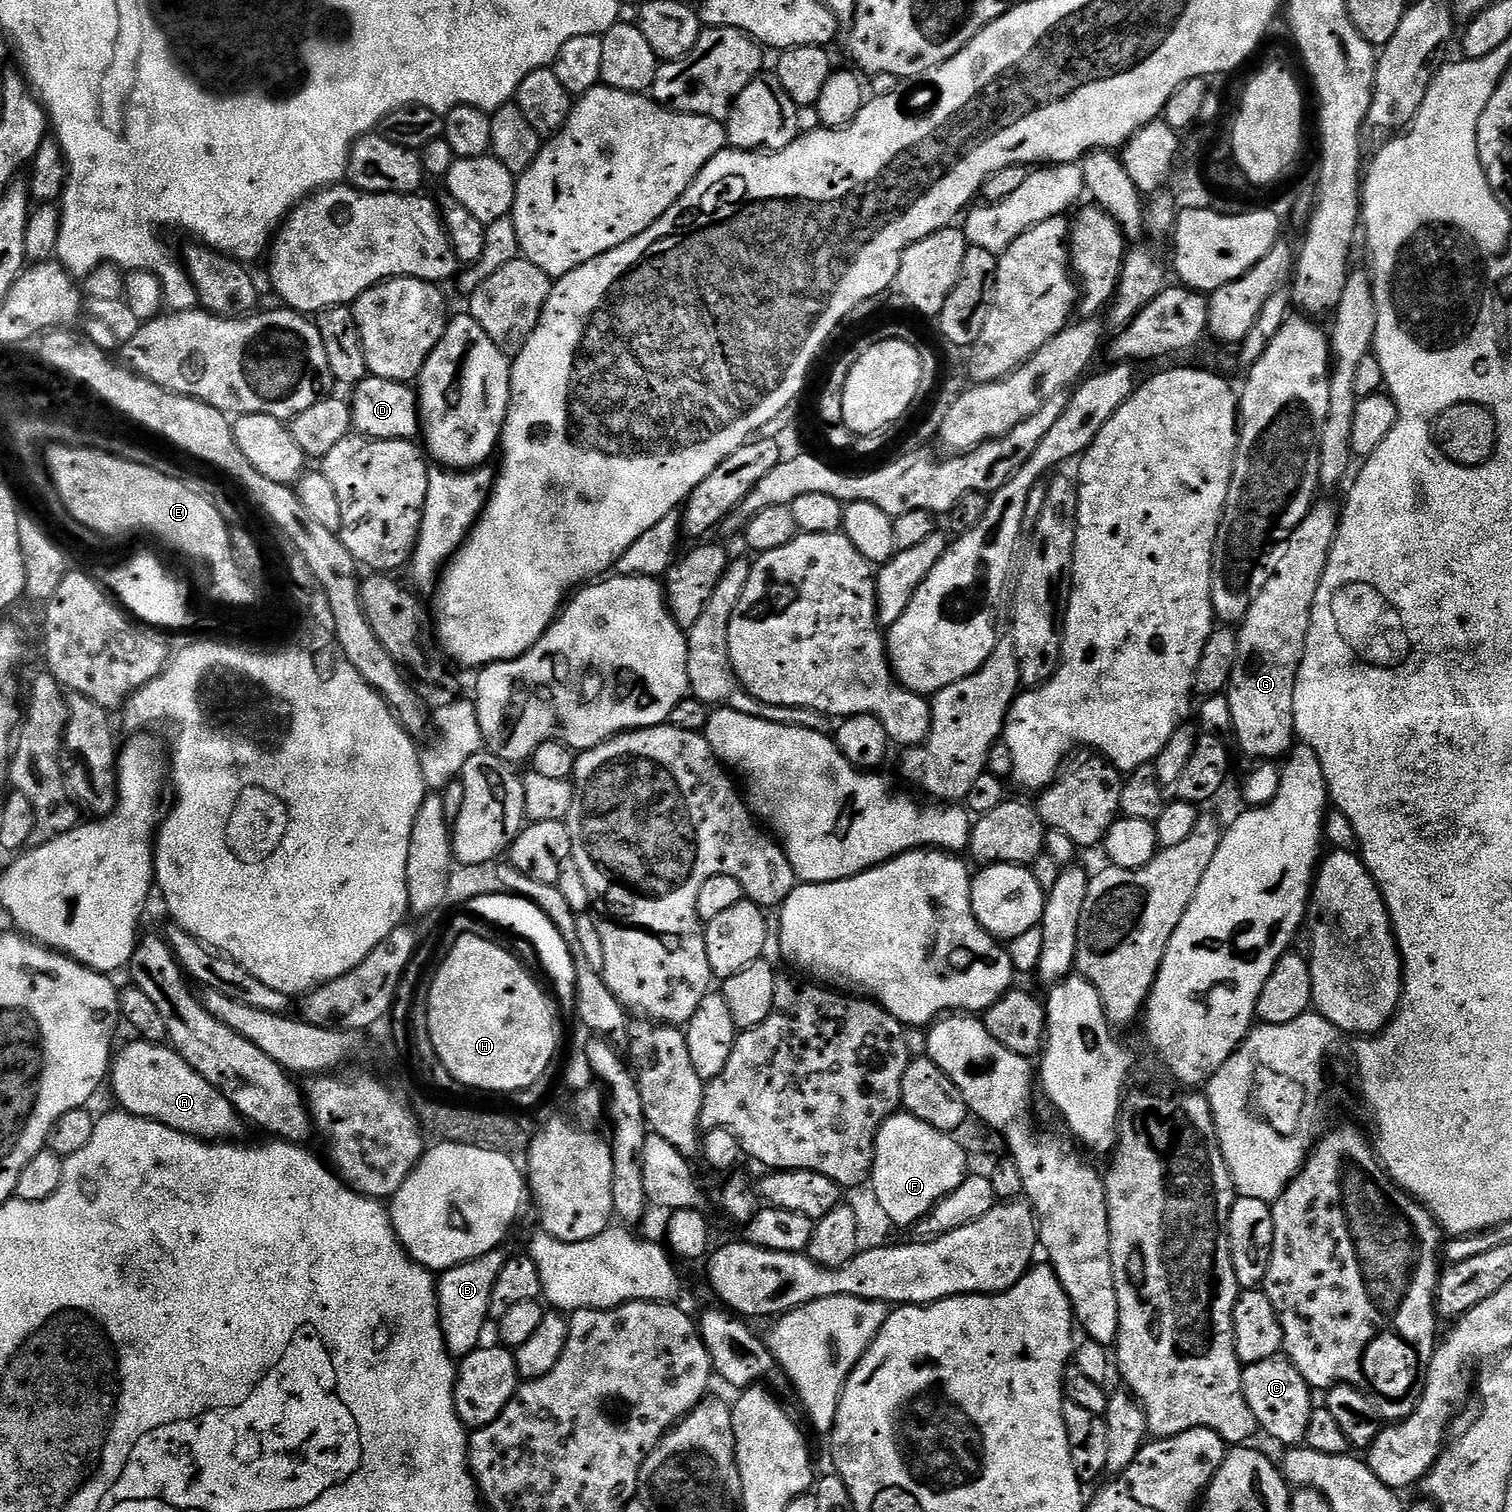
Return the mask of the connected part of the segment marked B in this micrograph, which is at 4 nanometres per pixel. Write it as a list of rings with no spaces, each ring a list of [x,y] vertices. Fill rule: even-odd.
[[[503,1251],[487,1252],[465,1264],[447,1268],[439,1273],[436,1286],[436,1301],[440,1315],[440,1329],[448,1351],[453,1357],[469,1356],[475,1348],[481,1347],[480,1335],[484,1332],[484,1323],[490,1320],[488,1307],[492,1301],[494,1282],[502,1274],[506,1256]]]

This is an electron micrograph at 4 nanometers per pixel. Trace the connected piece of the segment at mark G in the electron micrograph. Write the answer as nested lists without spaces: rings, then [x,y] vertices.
[[[1320,498],[1313,503],[1312,509],[1306,514],[1306,518],[1302,518],[1300,525],[1293,530],[1290,534],[1290,538],[1286,541],[1284,553],[1278,562],[1278,566],[1274,570],[1274,574],[1270,578],[1270,582],[1266,582],[1266,586],[1258,594],[1258,598],[1254,598],[1250,610],[1244,615],[1242,623],[1239,625],[1238,635],[1236,637],[1236,641],[1238,642],[1238,658],[1234,662],[1232,680],[1228,683],[1226,689],[1226,703],[1230,710],[1230,714],[1232,715],[1232,728],[1234,729],[1234,733],[1236,732],[1236,740],[1240,743],[1240,748],[1246,755],[1253,756],[1253,761],[1279,761],[1281,758],[1287,757],[1288,753],[1291,752],[1294,747],[1294,737],[1296,736],[1296,727],[1294,726],[1294,686],[1296,685],[1296,675],[1300,669],[1300,660],[1304,657],[1304,647],[1306,646],[1306,638],[1308,637],[1308,631],[1310,630],[1310,618],[1312,617],[1314,598],[1318,594],[1318,586],[1322,582],[1322,574],[1326,570],[1326,562],[1330,558],[1332,543],[1336,541],[1336,531],[1340,525],[1340,514],[1341,509],[1337,507],[1337,505],[1335,508],[1328,500]]]

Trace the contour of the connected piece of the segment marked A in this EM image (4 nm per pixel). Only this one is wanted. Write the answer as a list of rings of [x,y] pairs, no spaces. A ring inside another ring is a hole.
[[[137,1039],[136,1044],[128,1044],[124,1049],[115,1053],[114,1059],[110,1065],[110,1085],[112,1092],[116,1095],[116,1100],[123,1111],[131,1116],[141,1120],[156,1120],[159,1124],[170,1126],[187,1136],[194,1136],[198,1140],[207,1140],[209,1142],[228,1142],[239,1134],[243,1128],[246,1128],[245,1121],[237,1112],[234,1105],[227,1100],[224,1095],[202,1074],[194,1070],[180,1055],[176,1053],[175,1048],[165,1046],[164,1044],[150,1044],[146,1040]]]

